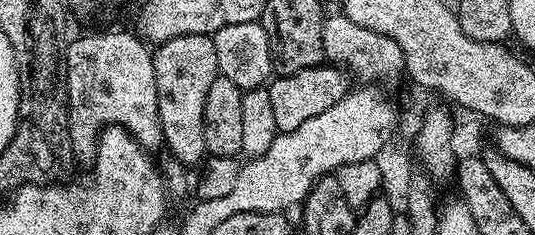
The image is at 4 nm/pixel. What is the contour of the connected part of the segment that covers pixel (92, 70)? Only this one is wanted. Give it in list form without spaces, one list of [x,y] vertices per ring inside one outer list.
[[[108,30],[105,34],[73,37],[68,43],[64,60],[64,68],[68,71],[68,131],[77,163],[88,164],[95,159],[100,131],[109,124],[126,128],[146,148],[164,146],[153,51],[143,38],[132,34],[124,30]]]

